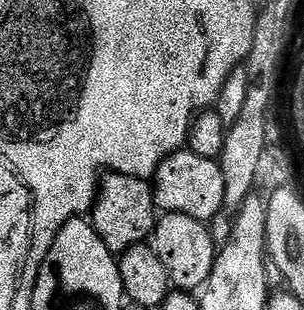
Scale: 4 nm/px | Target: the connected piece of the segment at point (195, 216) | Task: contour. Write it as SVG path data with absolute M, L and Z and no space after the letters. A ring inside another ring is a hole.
M188 148L176 151L160 164L152 179L154 187L154 204L159 211L168 214L192 216L192 220L200 220L207 224L223 213L224 176L221 165L215 160L204 160L204 156L196 156Z

